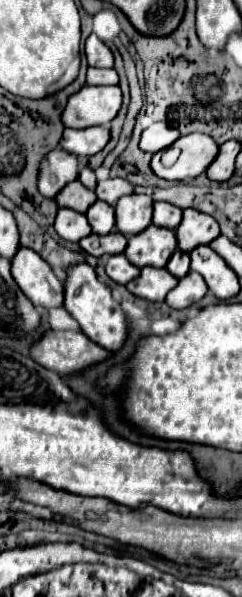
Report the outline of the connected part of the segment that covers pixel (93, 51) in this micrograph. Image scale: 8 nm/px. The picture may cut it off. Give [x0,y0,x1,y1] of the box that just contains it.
[86,33,114,67]

